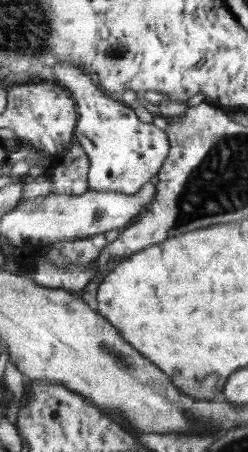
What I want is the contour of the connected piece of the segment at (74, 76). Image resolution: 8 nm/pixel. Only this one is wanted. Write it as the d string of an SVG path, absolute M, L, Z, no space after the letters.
M59 62L54 68L53 76L58 84L71 91L77 103L79 120L75 129L75 138L85 146L90 157L88 178L92 191L136 194L154 176L160 175L164 163L171 154L170 138L164 130L160 130L150 122L142 122L142 118L138 118L138 112L133 110L133 106L129 107L119 98L107 94L100 86L96 86L81 68L69 62Z

